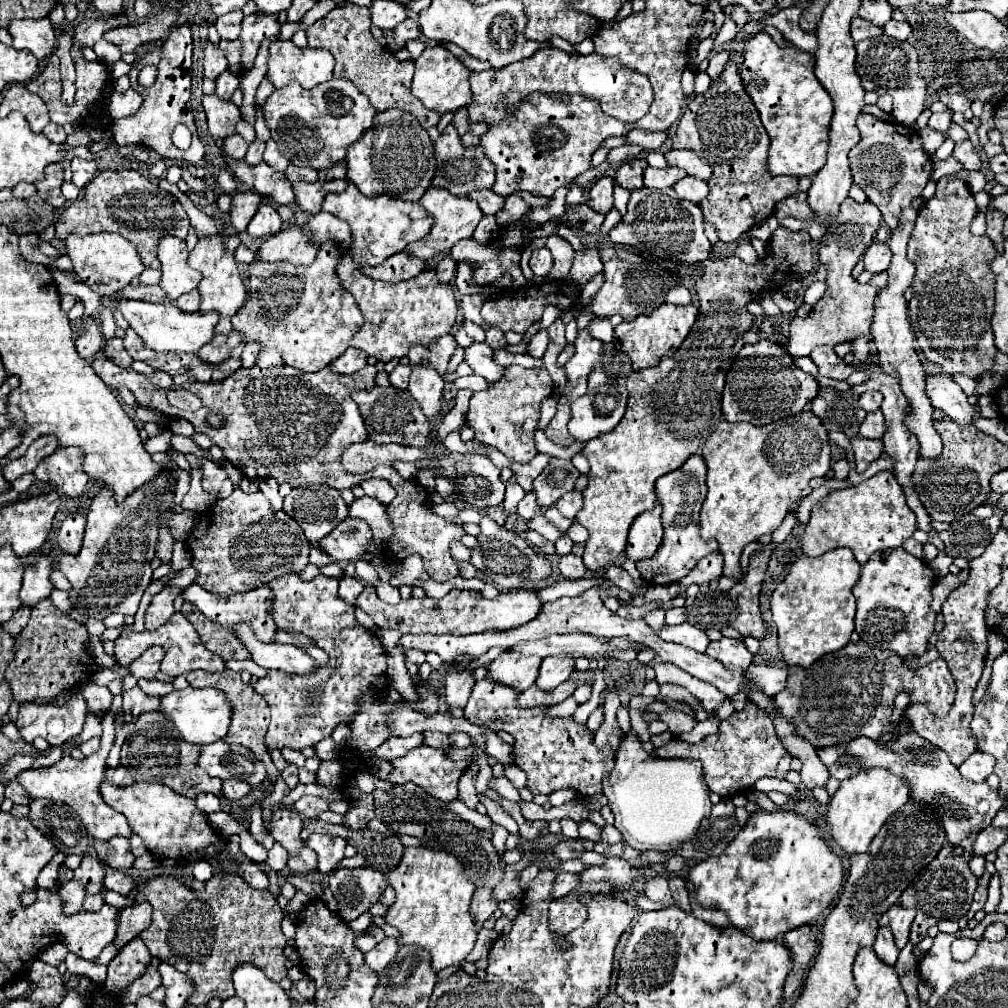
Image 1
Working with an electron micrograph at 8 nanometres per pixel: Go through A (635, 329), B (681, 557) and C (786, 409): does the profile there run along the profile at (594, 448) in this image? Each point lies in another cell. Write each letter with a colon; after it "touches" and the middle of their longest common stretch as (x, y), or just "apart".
A: touches (678, 347)
B: touches (666, 474)
C: touches (724, 382)

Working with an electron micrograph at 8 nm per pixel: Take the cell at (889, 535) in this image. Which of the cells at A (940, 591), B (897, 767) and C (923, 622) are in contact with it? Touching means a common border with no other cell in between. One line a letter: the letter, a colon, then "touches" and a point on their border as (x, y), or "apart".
A: apart
B: apart
C: touches (880, 551)

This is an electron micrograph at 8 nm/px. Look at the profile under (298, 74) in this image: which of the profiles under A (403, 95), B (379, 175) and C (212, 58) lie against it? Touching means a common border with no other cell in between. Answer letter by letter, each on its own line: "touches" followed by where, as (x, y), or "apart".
A: touches (330, 52)
B: apart
C: apart

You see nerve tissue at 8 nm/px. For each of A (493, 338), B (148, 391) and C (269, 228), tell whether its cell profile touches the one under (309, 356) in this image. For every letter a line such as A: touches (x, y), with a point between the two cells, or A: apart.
A: apart
B: touches (290, 365)
C: apart

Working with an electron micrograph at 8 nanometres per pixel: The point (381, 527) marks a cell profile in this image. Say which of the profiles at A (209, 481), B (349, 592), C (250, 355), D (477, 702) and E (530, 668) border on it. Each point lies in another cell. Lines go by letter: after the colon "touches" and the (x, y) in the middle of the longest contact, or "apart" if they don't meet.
A: apart
B: apart
C: apart
D: apart
E: apart

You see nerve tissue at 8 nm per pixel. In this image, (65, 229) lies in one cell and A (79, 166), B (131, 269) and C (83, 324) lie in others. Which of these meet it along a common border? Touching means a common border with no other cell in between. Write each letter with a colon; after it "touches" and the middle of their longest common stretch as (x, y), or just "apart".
A: touches (89, 182)
B: touches (118, 234)
C: apart

